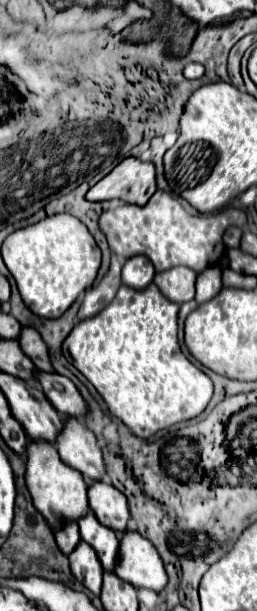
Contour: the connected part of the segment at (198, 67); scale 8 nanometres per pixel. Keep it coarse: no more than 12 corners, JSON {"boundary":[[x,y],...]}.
{"boundary":[[196,62],[184,66],[182,74],[188,80],[202,78],[204,66]]}

